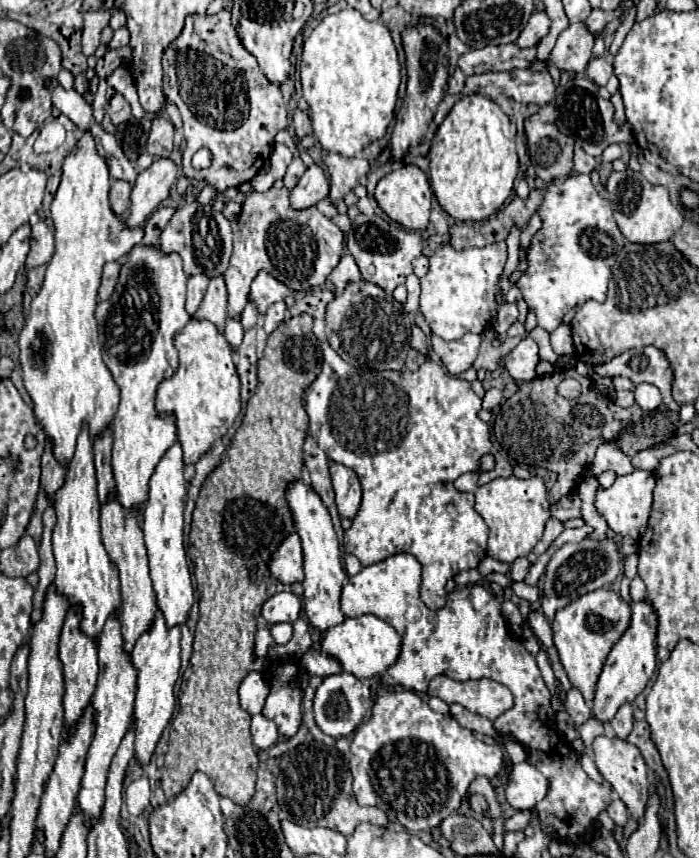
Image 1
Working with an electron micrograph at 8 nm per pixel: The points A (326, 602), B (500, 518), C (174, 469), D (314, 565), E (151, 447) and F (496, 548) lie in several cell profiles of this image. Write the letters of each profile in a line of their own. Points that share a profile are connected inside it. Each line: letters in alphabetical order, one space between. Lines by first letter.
A D
B F
C
E

